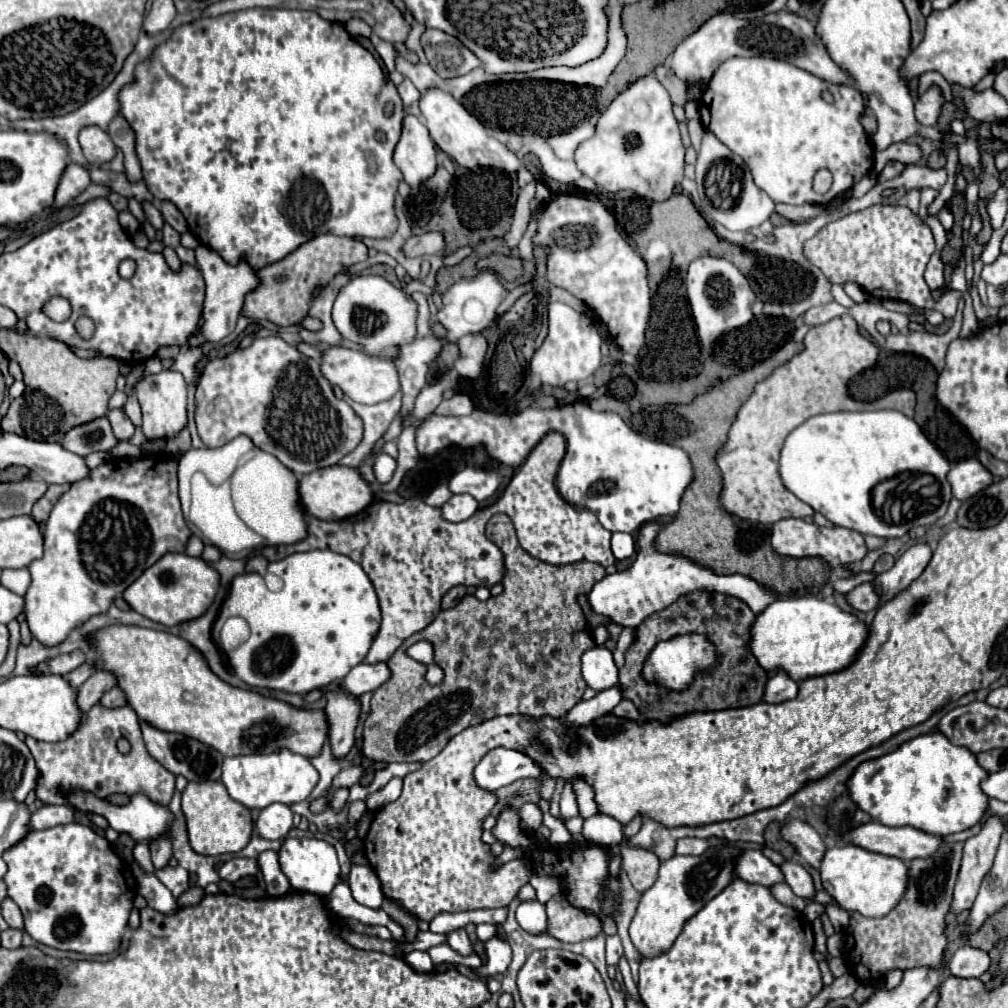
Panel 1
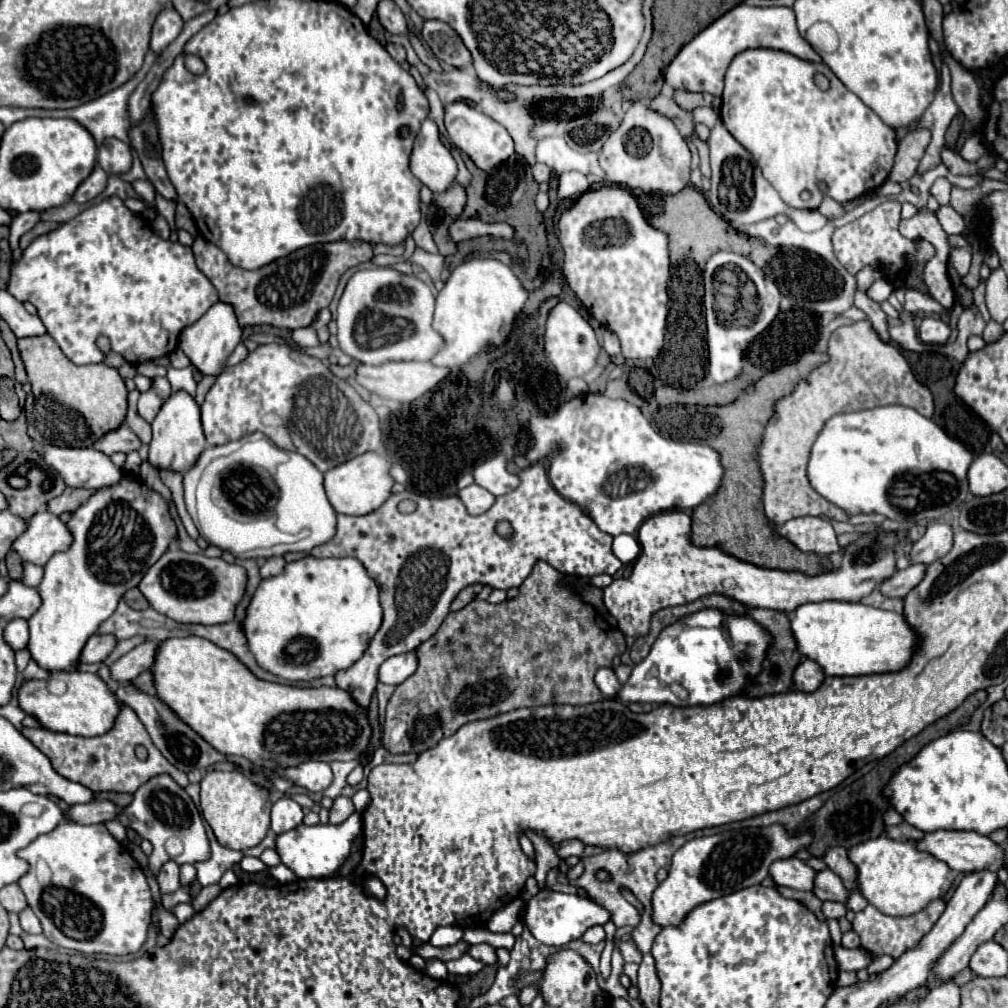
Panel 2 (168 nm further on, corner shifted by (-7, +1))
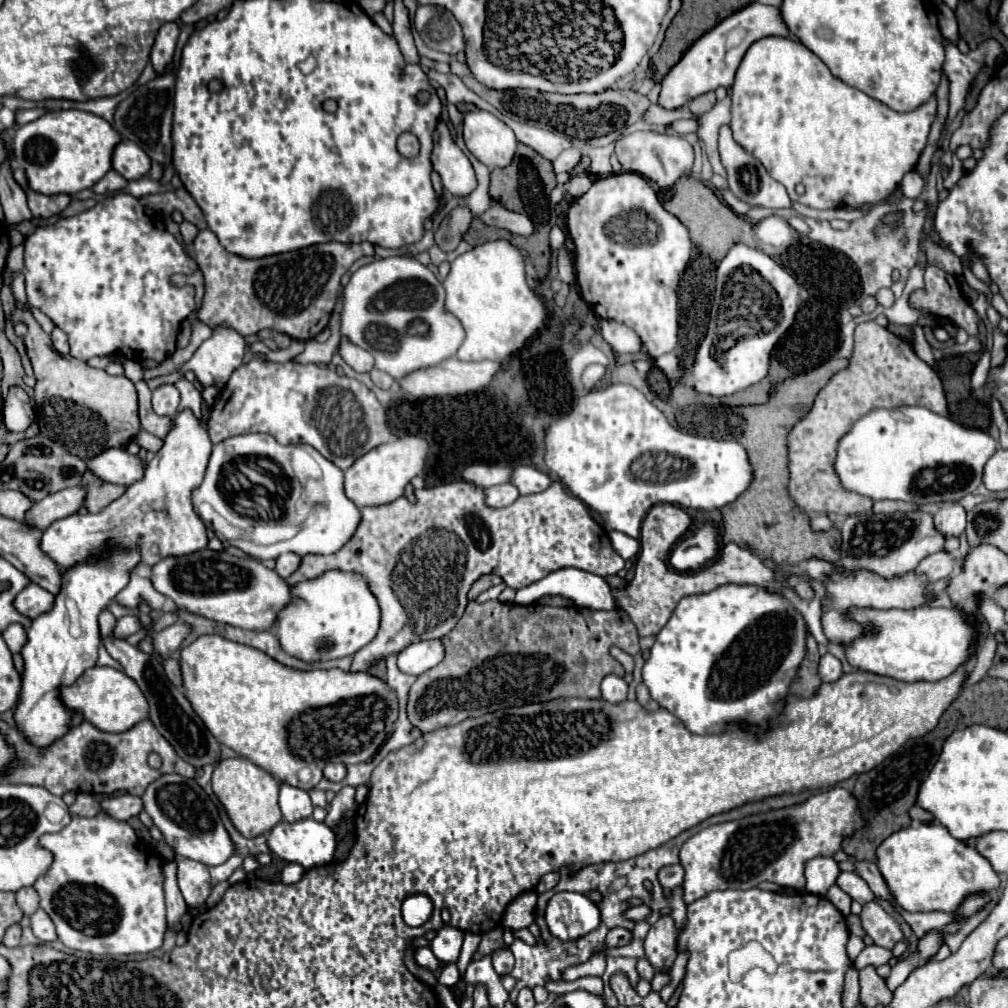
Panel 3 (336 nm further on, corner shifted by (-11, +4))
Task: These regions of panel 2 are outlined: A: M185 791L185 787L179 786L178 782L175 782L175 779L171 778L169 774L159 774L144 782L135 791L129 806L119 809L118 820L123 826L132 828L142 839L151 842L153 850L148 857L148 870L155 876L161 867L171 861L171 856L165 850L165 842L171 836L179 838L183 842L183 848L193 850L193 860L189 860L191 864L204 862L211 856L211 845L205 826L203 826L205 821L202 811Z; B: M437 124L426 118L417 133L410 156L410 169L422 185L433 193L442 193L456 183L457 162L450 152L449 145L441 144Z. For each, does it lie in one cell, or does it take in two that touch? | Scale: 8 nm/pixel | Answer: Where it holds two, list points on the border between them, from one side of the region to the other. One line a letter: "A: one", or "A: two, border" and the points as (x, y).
A: one
B: one

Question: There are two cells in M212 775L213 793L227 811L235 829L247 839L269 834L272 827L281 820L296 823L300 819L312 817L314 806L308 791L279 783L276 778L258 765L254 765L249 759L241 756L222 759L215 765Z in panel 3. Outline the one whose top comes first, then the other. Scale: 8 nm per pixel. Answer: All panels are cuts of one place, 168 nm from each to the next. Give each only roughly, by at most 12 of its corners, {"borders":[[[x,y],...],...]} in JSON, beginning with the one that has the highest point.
{"borders":[[[222,759],[213,793],[243,837],[283,820],[279,781],[249,759]],[[280,783],[278,804],[283,820],[312,817],[308,791]]]}

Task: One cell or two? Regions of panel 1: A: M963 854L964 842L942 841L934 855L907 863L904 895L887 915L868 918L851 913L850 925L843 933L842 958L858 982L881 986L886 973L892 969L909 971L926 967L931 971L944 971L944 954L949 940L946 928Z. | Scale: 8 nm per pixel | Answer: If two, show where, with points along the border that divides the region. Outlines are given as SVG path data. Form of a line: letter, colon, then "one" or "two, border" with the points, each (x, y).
A: one

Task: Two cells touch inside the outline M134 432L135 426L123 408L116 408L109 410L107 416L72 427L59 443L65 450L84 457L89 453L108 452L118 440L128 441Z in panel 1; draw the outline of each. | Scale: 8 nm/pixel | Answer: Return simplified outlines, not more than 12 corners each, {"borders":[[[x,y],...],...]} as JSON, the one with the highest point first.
{"borders":[[[123,408],[107,412],[113,435],[120,441],[133,437],[135,426]],[[107,416],[72,427],[59,443],[84,457],[118,440]]]}

